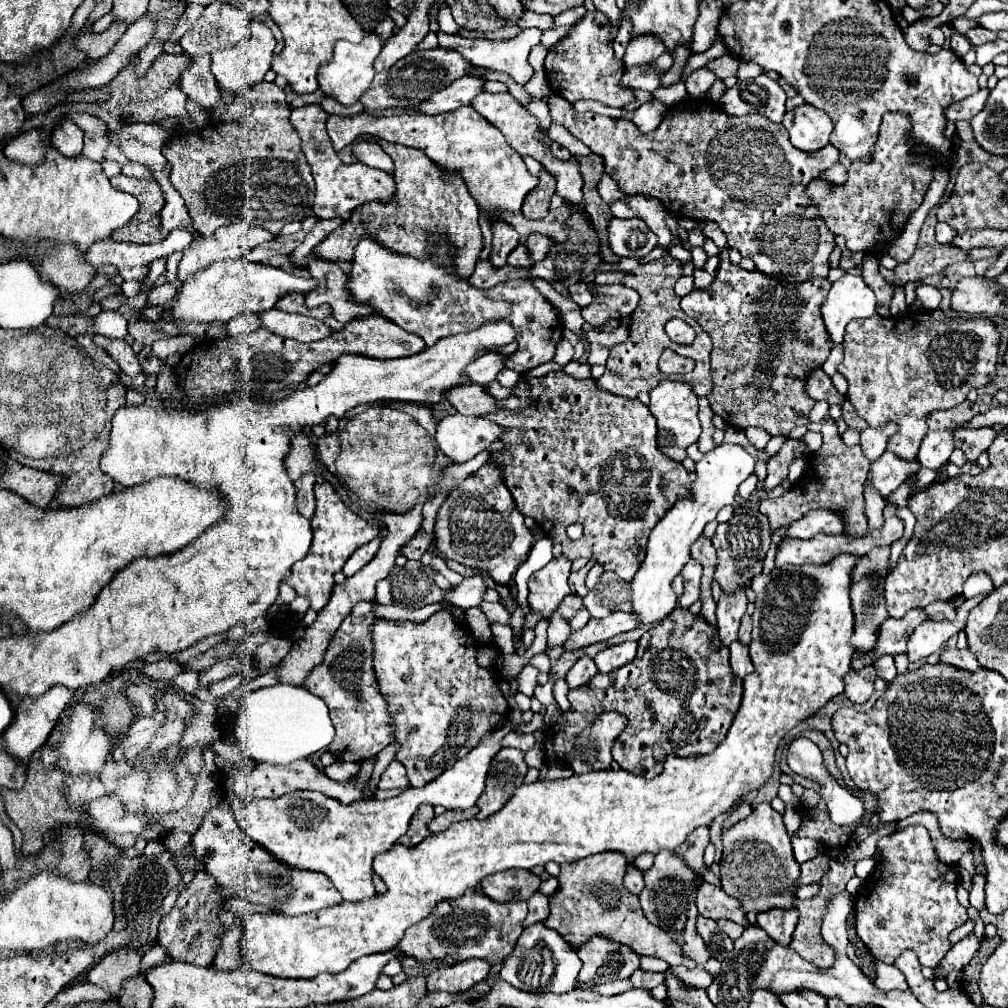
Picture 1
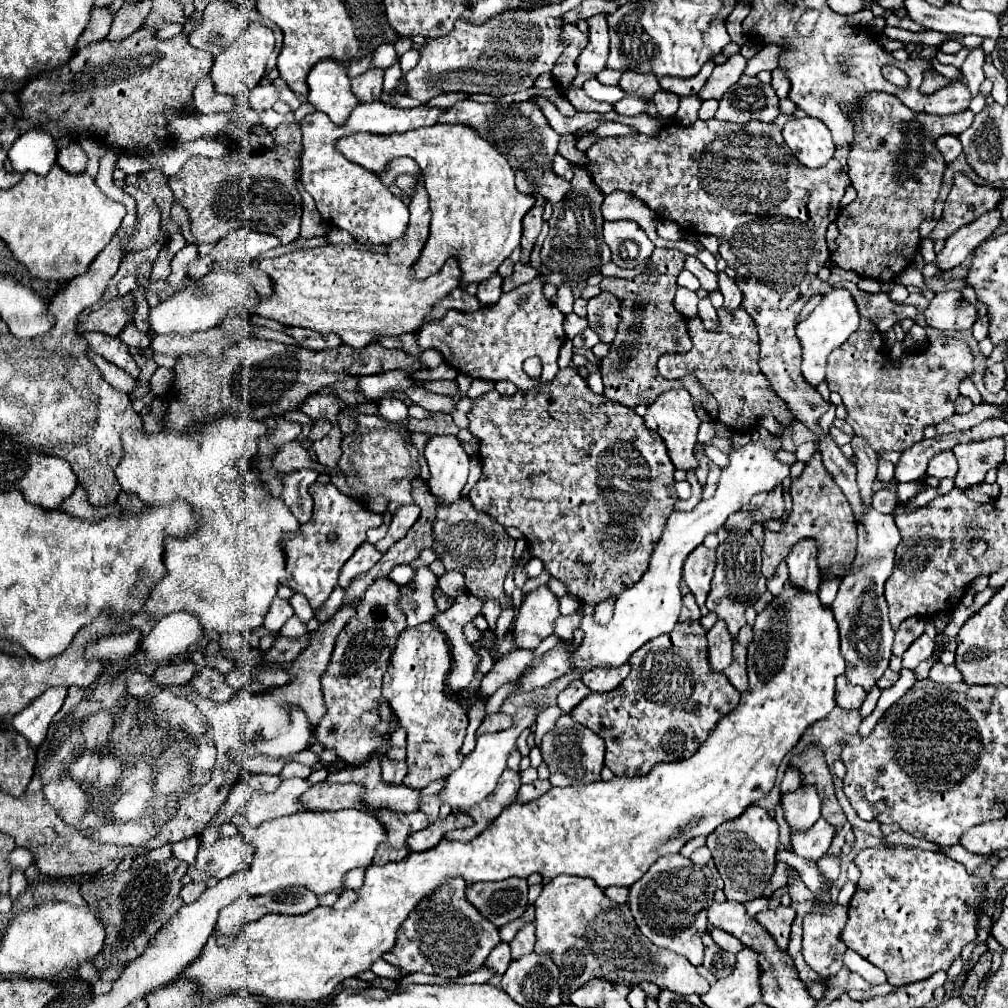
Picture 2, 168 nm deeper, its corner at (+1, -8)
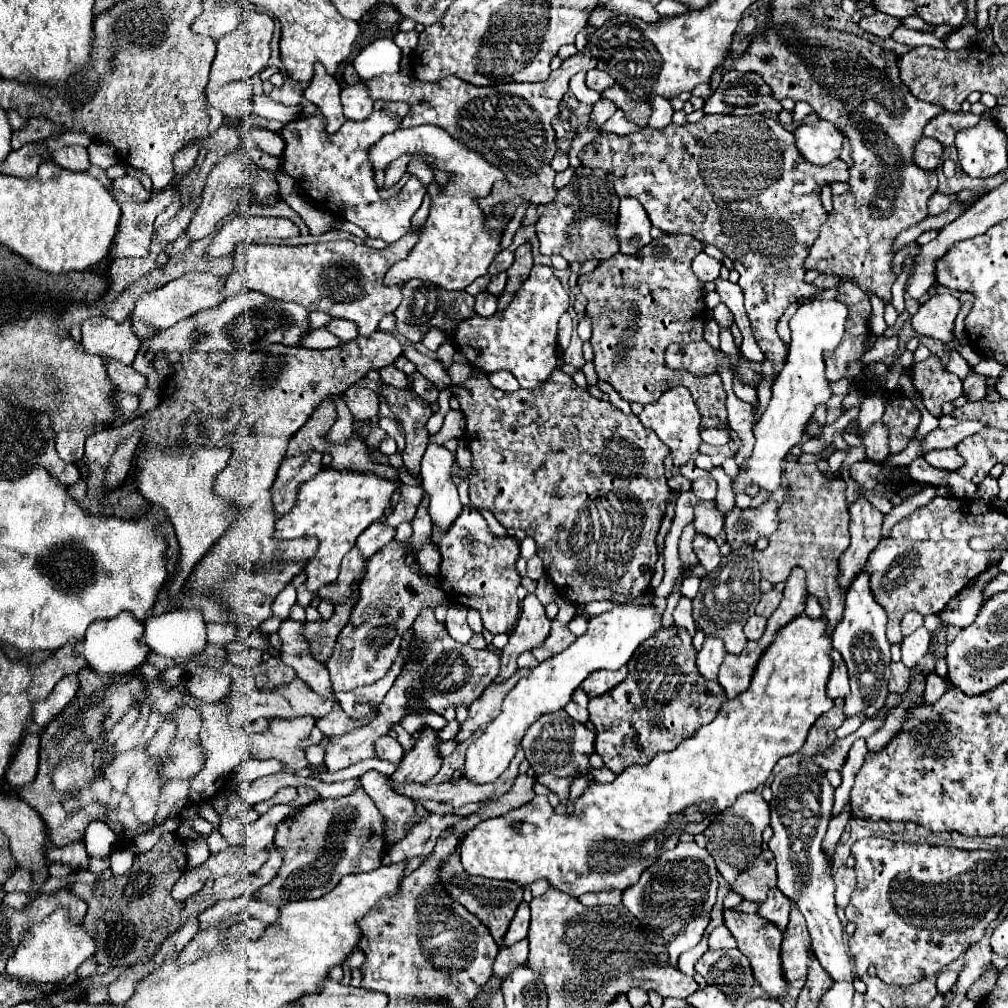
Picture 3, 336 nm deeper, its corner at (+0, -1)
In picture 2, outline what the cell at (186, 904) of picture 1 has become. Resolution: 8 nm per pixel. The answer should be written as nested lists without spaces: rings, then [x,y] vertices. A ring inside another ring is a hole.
[[[193,882],[193,884],[189,884],[189,886],[183,886],[179,896],[181,896],[183,902],[189,904],[189,902],[195,902],[195,900],[205,892],[205,890],[207,890],[207,886],[205,886],[203,882]]]

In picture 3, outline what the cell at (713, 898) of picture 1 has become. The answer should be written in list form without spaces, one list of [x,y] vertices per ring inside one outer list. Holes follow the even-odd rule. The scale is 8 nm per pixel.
[[[724,911],[724,925],[728,931],[736,937],[740,953],[744,953],[752,965],[754,979],[762,985],[762,989],[770,997],[782,997],[788,991],[788,985],[782,977],[782,965],[780,965],[780,943],[782,943],[782,931],[776,929],[770,921],[760,917],[758,913],[754,915],[742,915],[736,911]]]

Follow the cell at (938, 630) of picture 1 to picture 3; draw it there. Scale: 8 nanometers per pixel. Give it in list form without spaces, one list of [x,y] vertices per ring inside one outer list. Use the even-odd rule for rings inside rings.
[[[926,627],[916,629],[908,637],[904,637],[904,641],[902,641],[902,663],[912,669],[918,663],[918,659],[924,657],[928,647],[930,647],[930,633],[928,633],[928,629]]]

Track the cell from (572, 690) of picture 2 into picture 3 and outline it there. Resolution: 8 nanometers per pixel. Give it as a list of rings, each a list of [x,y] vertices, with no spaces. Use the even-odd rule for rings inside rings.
[[[576,689],[576,693],[572,695],[572,701],[566,705],[566,713],[582,725],[588,723],[588,697],[582,689]]]

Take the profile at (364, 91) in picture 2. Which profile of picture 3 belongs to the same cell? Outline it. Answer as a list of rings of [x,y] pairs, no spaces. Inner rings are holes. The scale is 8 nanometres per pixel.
[[[360,81],[354,87],[346,87],[340,95],[340,103],[344,109],[344,117],[348,121],[364,121],[370,117],[372,113],[372,99],[368,97],[368,91],[364,87],[364,83]]]

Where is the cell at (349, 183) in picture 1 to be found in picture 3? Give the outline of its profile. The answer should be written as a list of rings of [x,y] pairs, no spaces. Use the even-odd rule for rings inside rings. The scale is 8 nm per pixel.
[[[374,111],[366,121],[360,123],[346,121],[334,135],[326,133],[324,117],[320,113],[308,119],[296,119],[284,125],[280,131],[286,143],[282,169],[304,189],[310,203],[314,203],[318,209],[330,209],[338,219],[356,223],[372,239],[380,237],[386,243],[396,243],[410,231],[410,219],[418,211],[426,195],[426,187],[416,177],[410,177],[398,195],[382,199],[374,183],[368,147],[398,127],[400,119],[394,119],[386,111]]]

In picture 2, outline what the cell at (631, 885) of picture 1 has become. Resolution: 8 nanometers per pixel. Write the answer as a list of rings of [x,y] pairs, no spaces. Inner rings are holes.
[[[611,886],[609,890],[605,890],[607,896],[619,904],[625,904],[627,902],[627,896],[629,896],[629,890],[623,888],[623,886]]]

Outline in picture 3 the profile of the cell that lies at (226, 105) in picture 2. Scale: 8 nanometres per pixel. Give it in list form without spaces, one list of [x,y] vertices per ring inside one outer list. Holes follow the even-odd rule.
[[[232,81],[208,93],[206,99],[228,119],[244,119],[252,113],[252,81]]]

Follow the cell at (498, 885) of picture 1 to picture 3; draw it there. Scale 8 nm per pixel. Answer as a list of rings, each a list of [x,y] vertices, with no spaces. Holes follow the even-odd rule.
[[[452,853],[452,857],[448,857],[448,861],[444,861],[444,865],[440,865],[440,883],[444,883],[446,893],[458,901],[460,905],[464,905],[470,913],[474,913],[492,933],[494,941],[498,943],[500,949],[504,949],[504,935],[506,929],[518,909],[518,905],[522,903],[522,887],[518,889],[514,883],[506,883],[506,881],[496,881],[496,879],[482,879],[482,877],[472,877],[464,871],[462,863],[460,863],[460,855]]]

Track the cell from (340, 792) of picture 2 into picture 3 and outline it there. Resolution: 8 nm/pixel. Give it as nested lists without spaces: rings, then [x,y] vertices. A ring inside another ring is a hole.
[[[360,787],[352,795],[340,799],[320,799],[280,823],[274,845],[284,849],[284,865],[278,877],[256,895],[272,905],[318,899],[332,891],[344,875],[372,871],[382,865],[384,817],[380,817],[380,811]]]

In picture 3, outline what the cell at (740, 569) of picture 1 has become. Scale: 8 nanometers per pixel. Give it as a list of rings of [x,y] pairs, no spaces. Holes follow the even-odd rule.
[[[744,547],[730,551],[730,555],[722,557],[722,563],[714,571],[714,577],[706,577],[700,585],[700,593],[692,599],[692,613],[696,621],[696,629],[702,629],[706,637],[720,637],[724,641],[726,653],[742,653],[746,645],[746,637],[742,627],[746,625],[748,617],[754,615],[754,609],[760,599],[760,571],[758,563],[752,557],[754,547]]]

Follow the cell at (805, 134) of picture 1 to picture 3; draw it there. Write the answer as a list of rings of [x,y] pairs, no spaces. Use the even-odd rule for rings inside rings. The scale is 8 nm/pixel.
[[[818,119],[814,123],[802,123],[796,131],[796,145],[800,153],[816,165],[828,165],[840,157],[844,147],[844,135],[830,121]]]

